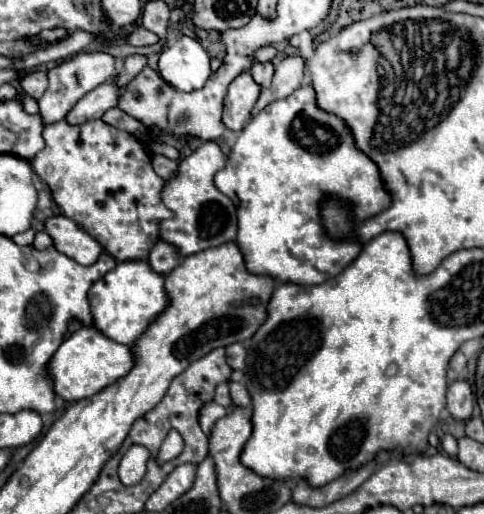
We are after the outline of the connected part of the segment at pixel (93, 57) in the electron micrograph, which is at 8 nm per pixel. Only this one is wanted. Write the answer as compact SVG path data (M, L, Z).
M79 52L65 60L63 64L57 64L55 68L49 70L49 88L39 100L39 110L41 110L41 120L43 124L59 122L65 118L69 108L83 98L87 92L97 88L99 84L107 82L111 76L115 76L115 58L107 52Z

